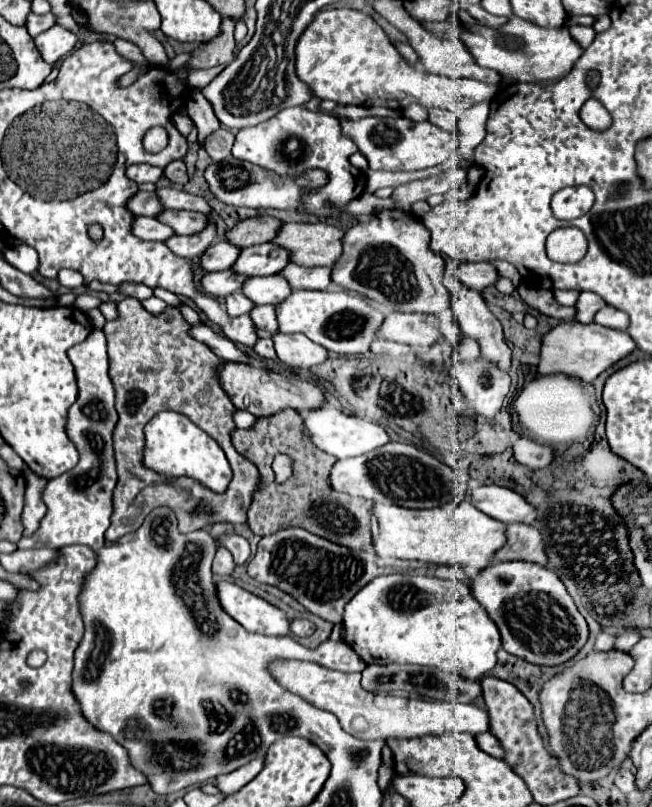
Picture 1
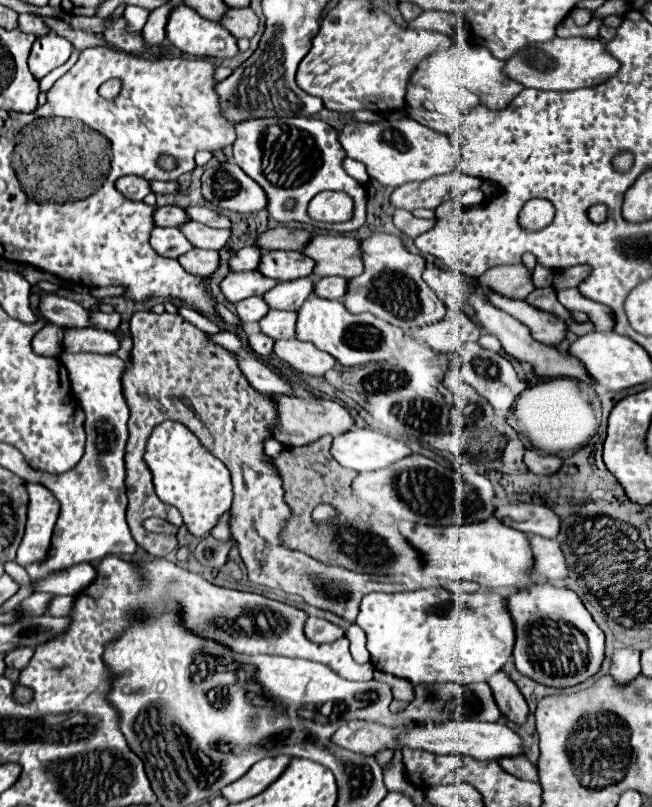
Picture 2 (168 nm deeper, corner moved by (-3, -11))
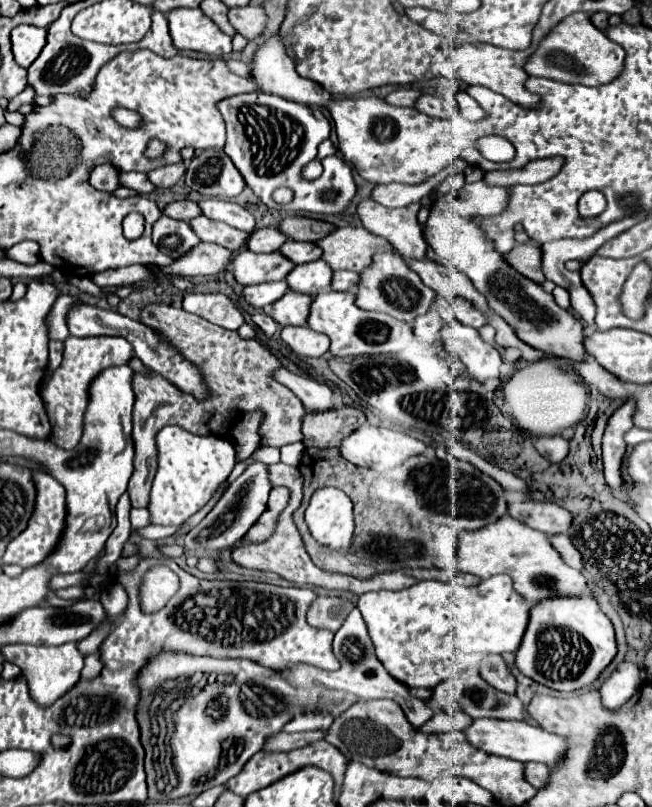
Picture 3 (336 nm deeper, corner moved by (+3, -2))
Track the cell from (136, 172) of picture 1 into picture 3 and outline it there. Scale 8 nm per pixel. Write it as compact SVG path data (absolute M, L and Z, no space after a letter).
M99 165L91 169L89 183L99 191L115 191L119 187L119 171L113 165Z

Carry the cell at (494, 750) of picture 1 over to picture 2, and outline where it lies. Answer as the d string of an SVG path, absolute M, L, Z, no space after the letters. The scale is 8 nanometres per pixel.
M505 756L505 760L497 760L499 766L517 776L517 778L523 778L523 780L539 780L537 778L537 768L525 758L525 756Z

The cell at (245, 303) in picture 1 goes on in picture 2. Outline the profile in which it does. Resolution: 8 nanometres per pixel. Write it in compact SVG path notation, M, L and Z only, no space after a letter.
M261 296L245 298L237 302L235 308L237 308L237 316L241 318L241 322L259 322L269 312L269 306L263 302Z

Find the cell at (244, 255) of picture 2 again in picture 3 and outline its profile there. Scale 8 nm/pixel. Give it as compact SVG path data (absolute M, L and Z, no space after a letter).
M263 227L251 233L247 241L247 249L255 253L271 253L277 251L283 245L283 241L287 241L287 235L283 235L279 227Z

